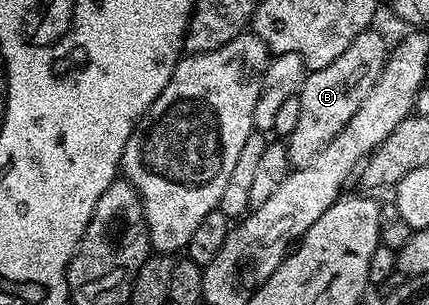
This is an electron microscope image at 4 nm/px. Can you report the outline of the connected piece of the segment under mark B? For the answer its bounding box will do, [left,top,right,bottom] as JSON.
[286,28,388,167]

